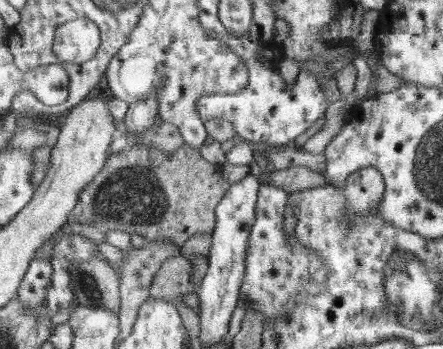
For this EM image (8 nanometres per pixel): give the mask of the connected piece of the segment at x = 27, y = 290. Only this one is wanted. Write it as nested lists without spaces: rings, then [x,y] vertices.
[[[35,258],[29,266],[26,276],[23,277],[17,298],[21,305],[29,309],[37,309],[46,304],[46,297],[53,279],[53,268],[49,261]]]

